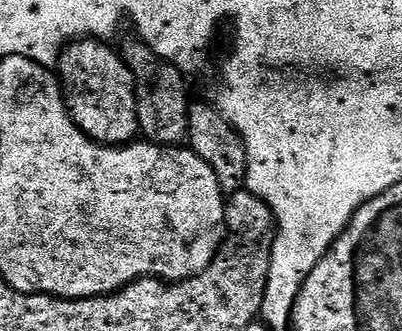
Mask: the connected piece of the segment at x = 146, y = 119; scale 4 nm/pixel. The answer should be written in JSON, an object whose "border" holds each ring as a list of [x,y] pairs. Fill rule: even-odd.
{"border":[[[130,38],[124,41],[123,47],[121,46],[121,54],[125,65],[133,73],[139,92],[137,109],[142,138],[160,145],[182,144],[187,139],[189,109],[193,102],[192,96],[187,96],[184,72],[176,69],[173,63],[164,63],[142,39]]]}

